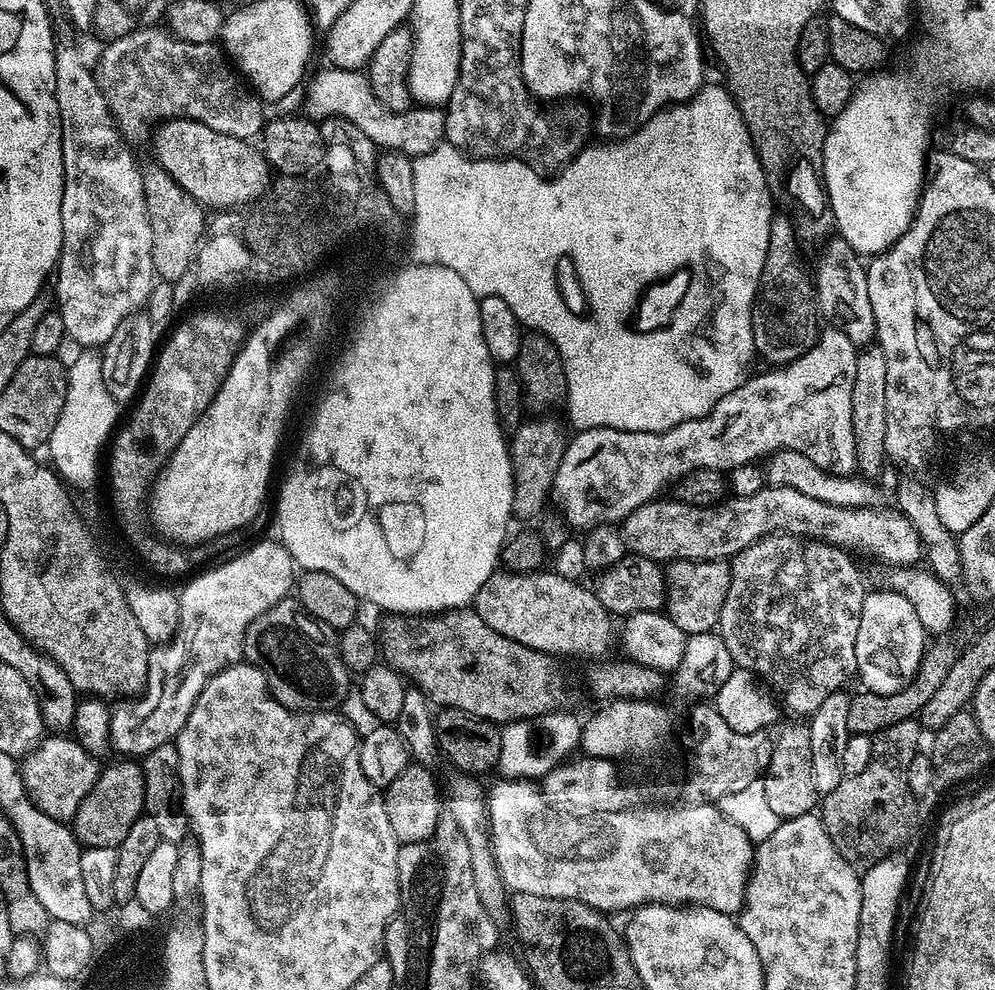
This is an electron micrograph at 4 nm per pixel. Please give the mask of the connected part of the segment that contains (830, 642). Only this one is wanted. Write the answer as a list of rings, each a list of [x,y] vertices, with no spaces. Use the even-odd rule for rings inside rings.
[[[783,534],[762,538],[758,542],[754,542],[750,546],[746,546],[746,550],[742,550],[739,554],[737,554],[737,556],[731,557],[730,567],[732,569],[732,573],[730,574],[730,590],[726,590],[726,602],[722,602],[722,614],[720,615],[720,622],[718,625],[718,635],[724,639],[726,650],[730,650],[730,658],[732,659],[733,665],[738,668],[745,668],[748,672],[751,672],[753,676],[759,678],[761,681],[769,680],[769,682],[772,683],[778,691],[780,691],[781,697],[779,696],[779,699],[782,701],[782,704],[782,699],[784,699],[785,706],[788,707],[792,712],[805,712],[805,714],[811,714],[815,712],[818,710],[818,706],[821,706],[822,702],[826,701],[826,698],[829,698],[836,691],[843,689],[845,687],[844,683],[846,683],[850,678],[852,680],[853,677],[857,675],[855,664],[855,642],[857,641],[858,624],[862,615],[862,606],[866,595],[866,587],[864,588],[864,580],[862,577],[860,577],[860,572],[858,569],[856,569],[856,564],[852,560],[855,559],[853,559],[853,557],[849,555],[849,553],[845,552],[842,548],[835,548],[834,546],[823,544],[817,540],[806,540],[799,536],[786,536]]]

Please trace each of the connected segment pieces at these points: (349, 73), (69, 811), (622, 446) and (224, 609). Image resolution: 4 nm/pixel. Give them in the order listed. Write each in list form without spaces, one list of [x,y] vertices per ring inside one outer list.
[[[333,66],[326,67],[308,88],[307,115],[313,121],[323,122],[329,118],[345,120],[358,130],[362,130],[367,138],[373,140],[377,149],[391,150],[396,154],[403,154],[415,158],[434,150],[445,139],[445,113],[436,106],[412,106],[400,111],[389,108],[376,91],[372,89],[372,81],[363,71],[340,69]]]
[[[48,734],[27,756],[23,757],[19,769],[28,797],[38,810],[49,815],[52,819],[68,822],[75,817],[78,806],[86,798],[89,790],[96,784],[96,778],[102,771],[101,765],[96,764],[99,764],[97,757],[93,756],[91,752],[87,752],[80,745],[79,740],[68,734]]]
[[[840,326],[828,328],[819,333],[816,337],[816,343],[811,344],[808,349],[801,354],[798,359],[791,360],[788,364],[769,367],[769,372],[764,372],[761,376],[755,374],[749,375],[745,379],[742,386],[738,386],[738,390],[730,390],[730,394],[726,394],[726,398],[722,398],[705,416],[697,420],[687,420],[678,426],[674,426],[665,432],[631,432],[630,430],[618,430],[617,428],[582,428],[575,433],[576,437],[569,439],[564,445],[564,453],[562,454],[562,462],[556,471],[556,477],[552,483],[551,499],[556,500],[556,504],[560,507],[559,515],[565,524],[572,530],[582,528],[581,530],[589,530],[600,525],[615,525],[622,522],[634,510],[638,510],[638,506],[648,504],[652,500],[657,499],[661,495],[663,488],[671,489],[679,480],[683,480],[685,476],[689,476],[691,472],[697,472],[705,468],[706,470],[714,470],[721,474],[731,473],[732,469],[759,461],[761,458],[767,458],[773,452],[781,452],[781,450],[798,450],[798,454],[806,454],[806,458],[810,458],[810,462],[814,462],[814,466],[818,466],[827,472],[833,472],[835,476],[850,476],[857,471],[856,467],[856,435],[854,434],[854,410],[852,409],[852,399],[854,398],[854,368],[856,366],[857,345],[852,344],[850,338]]]
[[[279,539],[260,540],[249,546],[245,552],[200,572],[188,585],[179,589],[180,623],[178,625],[178,640],[184,643],[184,653],[177,658],[176,664],[168,664],[164,656],[155,657],[148,666],[148,682],[139,693],[140,701],[135,704],[132,698],[124,698],[117,708],[111,709],[108,718],[108,743],[113,749],[125,748],[132,758],[142,758],[150,750],[169,743],[182,730],[189,710],[198,698],[202,686],[209,677],[229,664],[235,664],[244,654],[244,632],[262,614],[274,606],[279,600],[285,599],[294,588],[294,565],[292,556],[284,549]]]

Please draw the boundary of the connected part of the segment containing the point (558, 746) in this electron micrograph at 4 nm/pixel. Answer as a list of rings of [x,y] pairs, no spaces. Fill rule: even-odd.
[[[557,710],[554,712],[549,712],[546,715],[542,715],[537,718],[533,718],[531,720],[516,720],[511,721],[510,723],[506,724],[501,729],[501,738],[500,738],[500,768],[503,768],[503,773],[506,773],[510,776],[521,776],[524,778],[542,778],[545,773],[550,771],[550,769],[556,767],[557,764],[561,763],[564,759],[567,759],[572,753],[570,753],[575,747],[578,748],[581,743],[581,734],[583,732],[583,723],[581,722],[580,718],[577,718],[576,715],[568,713],[568,710]]]

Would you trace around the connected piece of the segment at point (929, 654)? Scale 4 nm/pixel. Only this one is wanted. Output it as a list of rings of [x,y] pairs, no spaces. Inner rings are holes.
[[[940,638],[925,651],[921,658],[921,664],[917,668],[916,676],[904,688],[892,694],[878,694],[865,690],[851,697],[850,712],[847,715],[849,730],[852,734],[875,734],[883,730],[888,724],[896,720],[911,720],[919,717],[920,711],[926,706],[926,702],[933,697],[935,690],[946,679],[946,674],[954,666],[958,655],[958,648],[948,641],[948,638]]]

